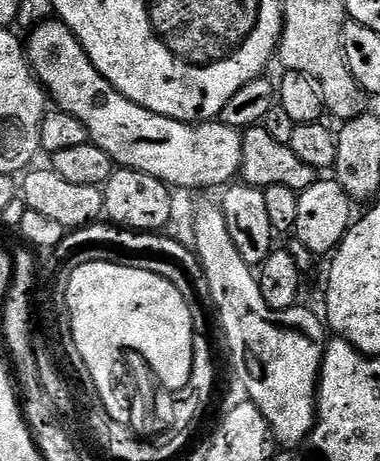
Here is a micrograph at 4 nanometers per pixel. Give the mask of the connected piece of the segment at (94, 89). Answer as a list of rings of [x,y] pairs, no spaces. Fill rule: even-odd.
[[[59,19],[44,20],[35,26],[26,37],[26,56],[37,81],[44,86],[44,92],[62,110],[86,127],[91,144],[102,147],[106,155],[121,169],[142,171],[154,179],[164,182],[173,190],[179,189],[216,189],[227,186],[240,171],[242,163],[241,130],[224,125],[218,119],[203,123],[175,121],[157,113],[151,113],[138,103],[126,99],[109,83],[94,67],[92,60],[86,55],[82,43]]]

